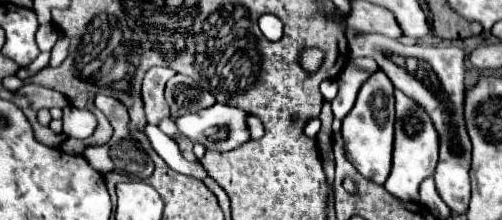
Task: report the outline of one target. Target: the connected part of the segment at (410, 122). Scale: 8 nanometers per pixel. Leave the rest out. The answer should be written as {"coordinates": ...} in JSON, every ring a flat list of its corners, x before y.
{"coordinates":[[395,89,395,149,393,149,393,169,385,183,385,189,401,201,419,201,419,183,433,175,433,167,439,157,439,133,425,113,425,109,407,97,403,91]]}

